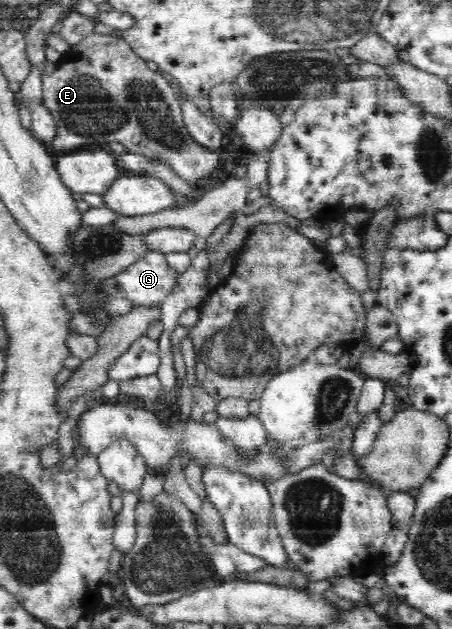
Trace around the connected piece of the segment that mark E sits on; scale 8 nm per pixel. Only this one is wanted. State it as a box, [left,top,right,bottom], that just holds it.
[42,32,220,185]

